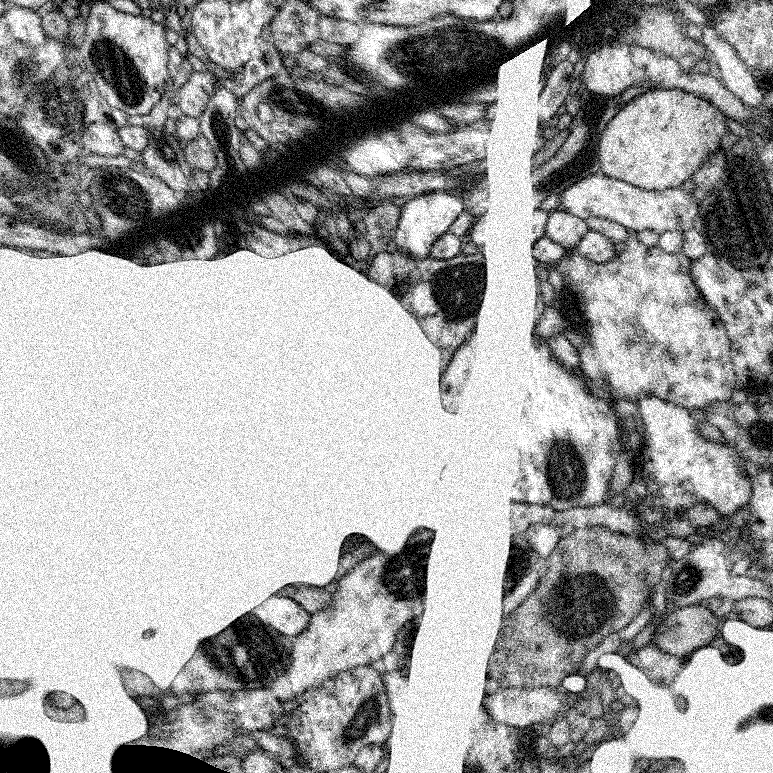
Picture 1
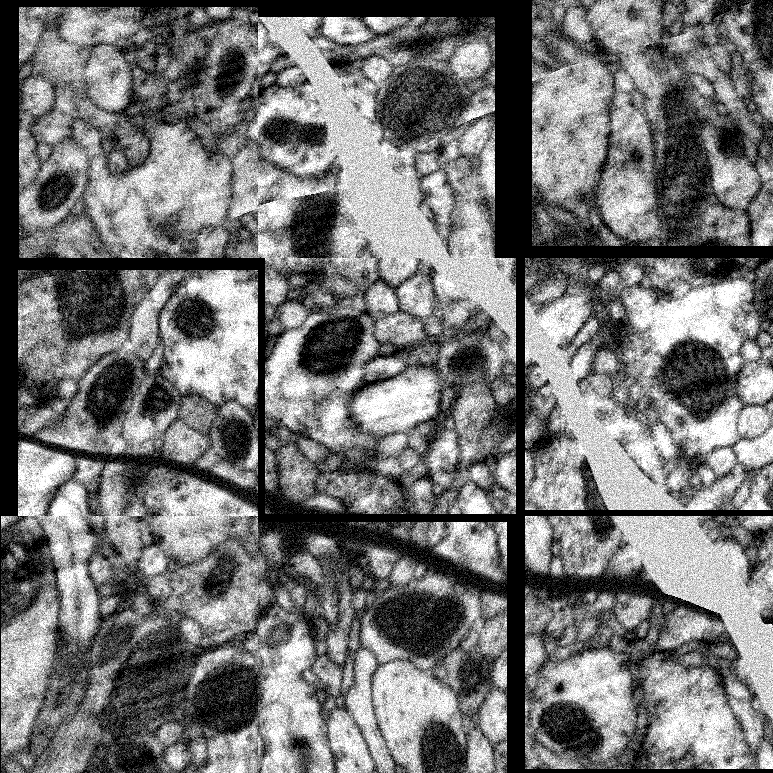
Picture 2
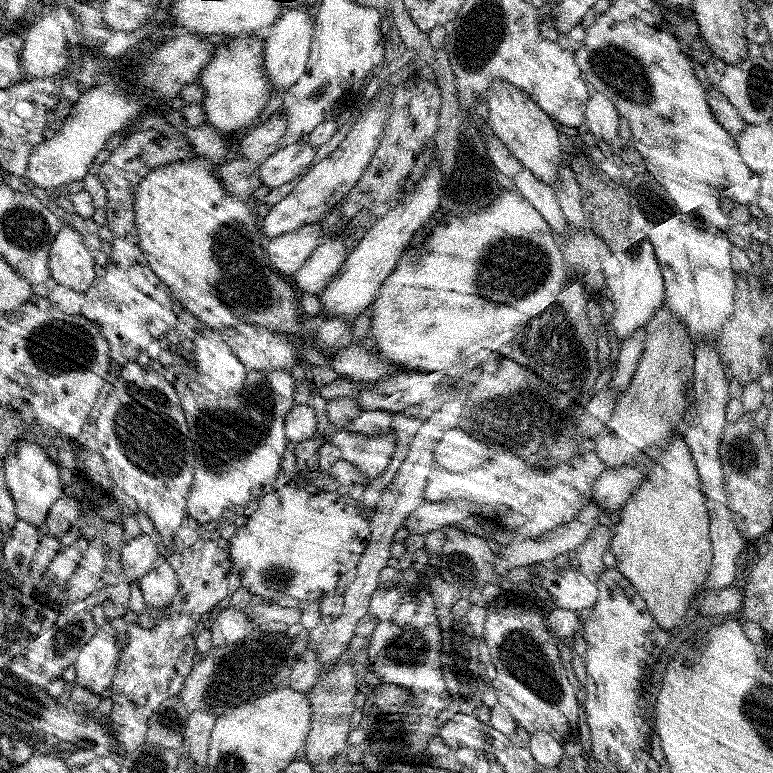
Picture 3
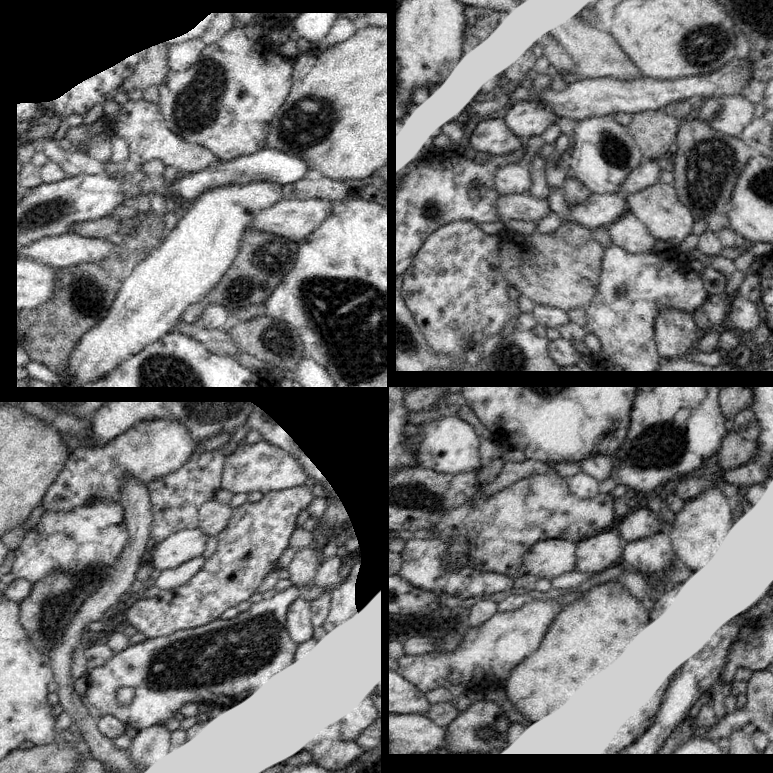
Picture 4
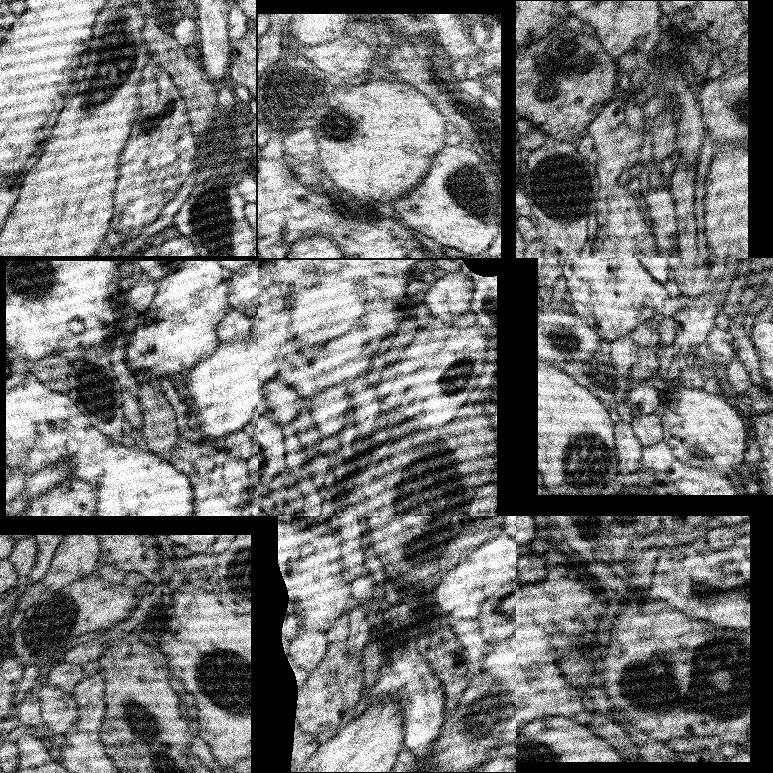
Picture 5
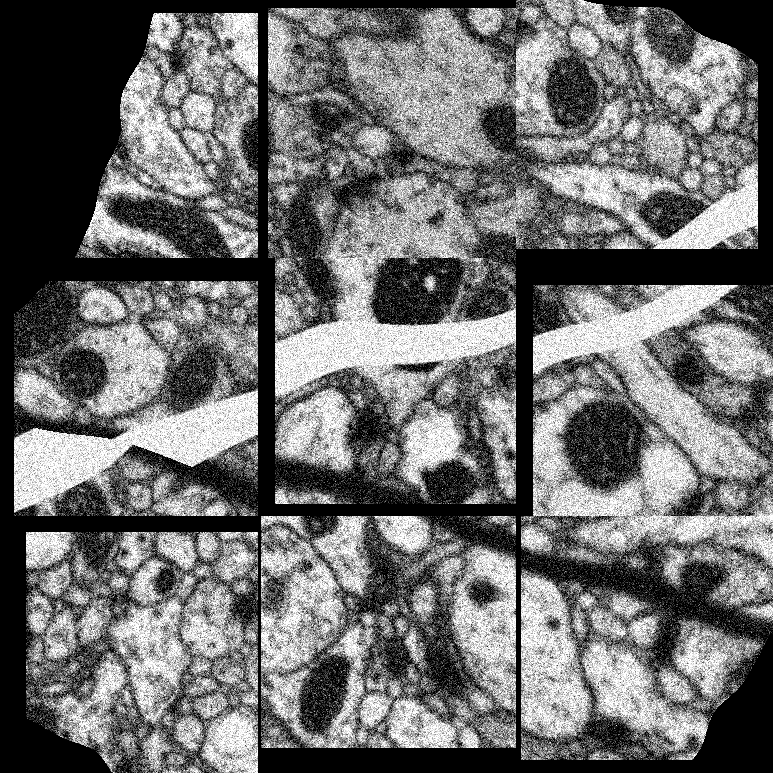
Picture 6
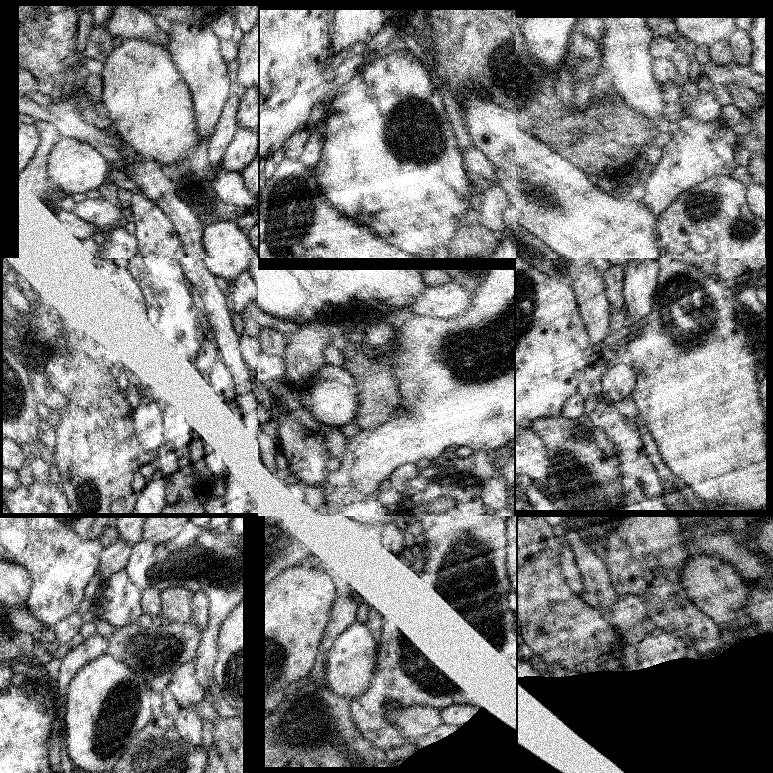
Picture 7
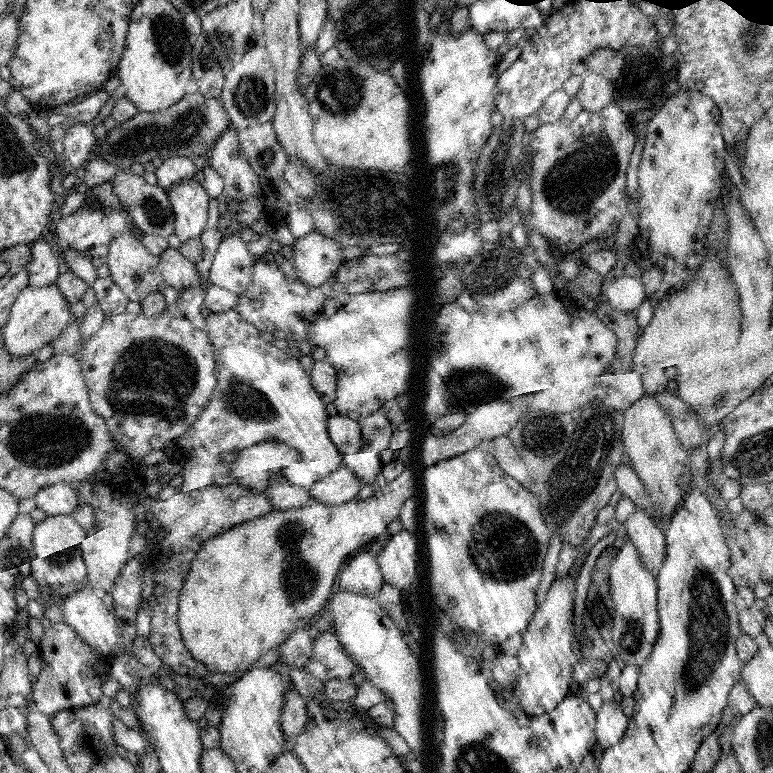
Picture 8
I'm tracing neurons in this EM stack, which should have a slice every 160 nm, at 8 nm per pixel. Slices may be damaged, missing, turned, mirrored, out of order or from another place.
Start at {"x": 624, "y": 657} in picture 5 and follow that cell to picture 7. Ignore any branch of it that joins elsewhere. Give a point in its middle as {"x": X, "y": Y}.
{"x": 284, "y": 44}

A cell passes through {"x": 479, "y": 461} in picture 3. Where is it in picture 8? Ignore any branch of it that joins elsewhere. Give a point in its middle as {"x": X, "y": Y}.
{"x": 269, "y": 577}

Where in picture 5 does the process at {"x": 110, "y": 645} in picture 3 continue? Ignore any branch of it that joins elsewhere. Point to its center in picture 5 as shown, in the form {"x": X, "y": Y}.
{"x": 83, "y": 753}

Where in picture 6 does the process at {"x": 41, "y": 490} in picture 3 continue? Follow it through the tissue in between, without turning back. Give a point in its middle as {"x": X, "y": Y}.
{"x": 235, "y": 743}

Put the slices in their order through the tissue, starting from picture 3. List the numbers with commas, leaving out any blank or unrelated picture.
3, 8, 6, 4, 7, 1, 2, 5

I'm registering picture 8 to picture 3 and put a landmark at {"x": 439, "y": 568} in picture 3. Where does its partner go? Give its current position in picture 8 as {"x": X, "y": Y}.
{"x": 457, "y": 290}

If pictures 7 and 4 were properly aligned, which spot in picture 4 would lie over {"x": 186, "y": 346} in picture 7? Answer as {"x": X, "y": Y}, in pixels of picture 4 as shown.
{"x": 457, "y": 178}

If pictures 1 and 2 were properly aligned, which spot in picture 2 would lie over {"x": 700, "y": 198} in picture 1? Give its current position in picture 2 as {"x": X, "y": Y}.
{"x": 472, "y": 130}

